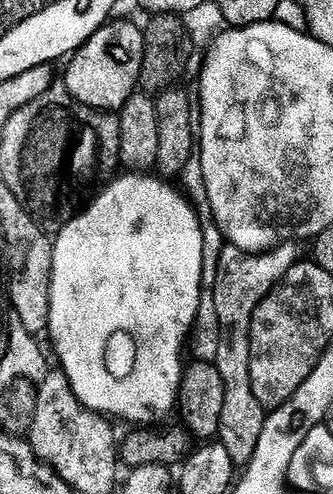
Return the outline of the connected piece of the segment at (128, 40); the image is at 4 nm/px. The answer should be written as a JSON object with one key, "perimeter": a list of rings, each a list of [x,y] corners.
{"perimeter":[[[116,20],[104,24],[94,35],[86,41],[78,51],[72,53],[67,61],[68,73],[64,76],[64,84],[75,103],[94,108],[105,114],[119,113],[126,106],[130,97],[137,95],[140,75],[142,74],[142,62],[144,61],[144,30],[138,23],[131,24],[128,20]]]}

